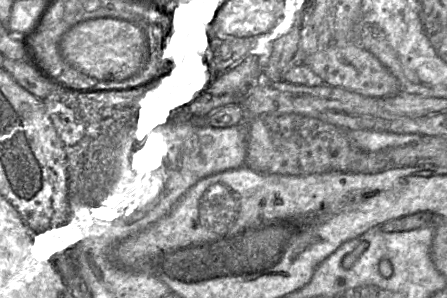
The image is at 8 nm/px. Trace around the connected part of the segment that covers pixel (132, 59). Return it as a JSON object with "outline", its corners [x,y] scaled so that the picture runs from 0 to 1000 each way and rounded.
{"outline":[[[217,70],[161,101],[136,144],[141,195],[159,221],[221,272],[284,272],[284,285],[340,275],[365,235],[360,181],[338,161],[327,114],[306,91],[266,70]]]}

